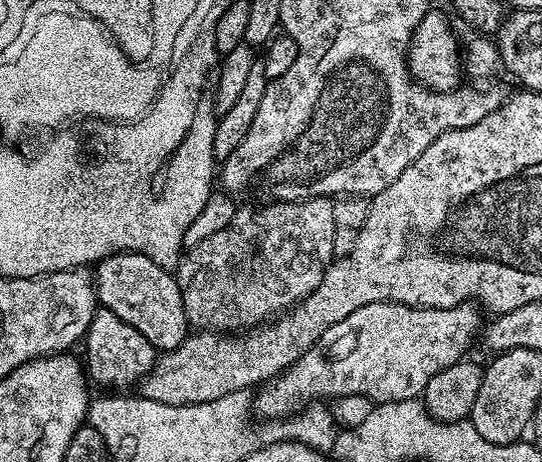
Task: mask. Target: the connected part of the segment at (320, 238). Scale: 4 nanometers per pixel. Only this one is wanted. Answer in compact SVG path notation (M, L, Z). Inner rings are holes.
M299 199L295 203L268 202L266 205L240 206L233 221L201 245L186 248L179 260L177 278L185 305L187 322L199 331L243 333L254 329L292 308L313 293L333 262L334 202L326 199Z

